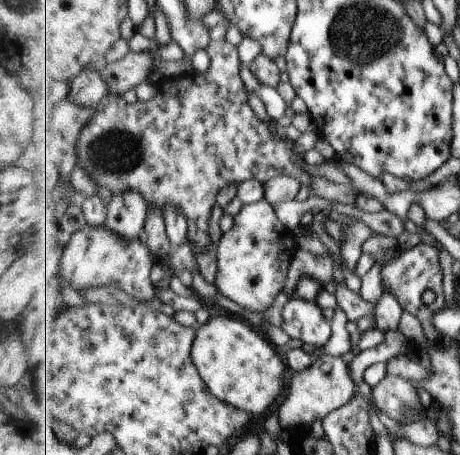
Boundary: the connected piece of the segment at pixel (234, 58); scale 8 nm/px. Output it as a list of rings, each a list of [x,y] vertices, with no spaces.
[[[213,41],[205,49],[212,59],[208,71],[205,74],[188,74],[180,76],[175,80],[168,80],[166,83],[162,83],[159,86],[159,92],[148,102],[135,102],[134,104],[126,103],[123,97],[119,95],[110,95],[105,97],[101,103],[96,105],[97,113],[93,115],[93,119],[87,123],[87,127],[80,131],[81,137],[79,137],[79,143],[77,146],[77,160],[79,165],[85,170],[89,178],[95,184],[101,185],[112,192],[115,196],[117,193],[125,193],[125,191],[139,191],[145,199],[147,199],[148,209],[151,207],[159,207],[164,209],[166,206],[177,207],[188,221],[188,239],[192,242],[192,248],[197,258],[197,263],[200,269],[200,274],[207,283],[215,286],[217,281],[217,275],[219,275],[219,242],[213,243],[213,237],[211,237],[211,225],[209,220],[213,213],[213,207],[217,206],[215,203],[215,197],[219,195],[221,189],[229,187],[229,185],[241,185],[243,181],[247,179],[258,179],[264,185],[273,179],[275,176],[288,174],[299,177],[301,183],[306,186],[311,185],[311,176],[301,169],[301,165],[304,164],[303,155],[293,153],[293,142],[287,138],[281,138],[279,135],[271,133],[269,131],[269,122],[263,122],[258,119],[249,105],[249,97],[247,97],[248,91],[245,87],[245,81],[242,78],[242,64],[239,61],[239,53],[237,53],[237,45],[229,43],[229,41]]]

